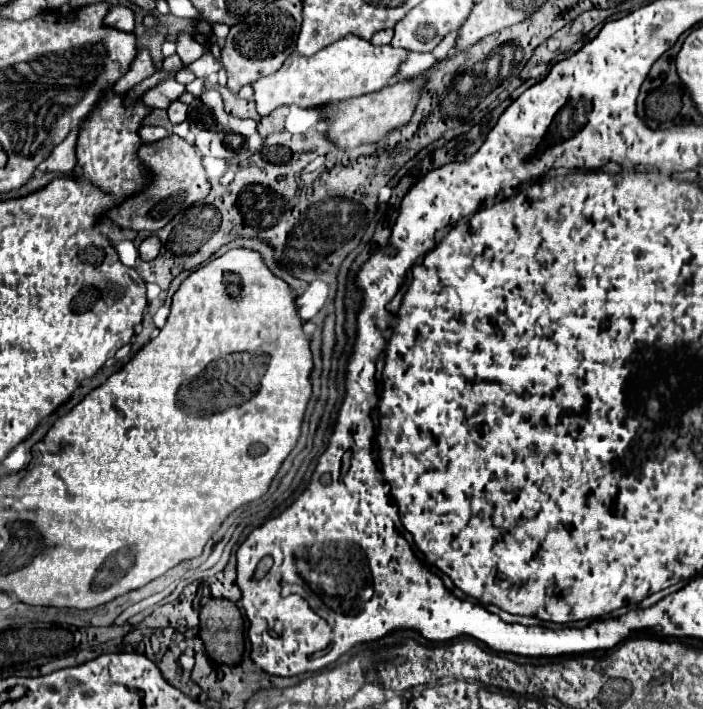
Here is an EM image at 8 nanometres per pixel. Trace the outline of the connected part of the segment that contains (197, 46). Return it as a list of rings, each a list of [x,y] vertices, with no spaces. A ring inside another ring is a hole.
[[[179,33],[179,37],[177,37],[177,55],[181,57],[183,63],[193,63],[203,53],[205,51],[203,51],[201,43],[197,43],[191,33]]]

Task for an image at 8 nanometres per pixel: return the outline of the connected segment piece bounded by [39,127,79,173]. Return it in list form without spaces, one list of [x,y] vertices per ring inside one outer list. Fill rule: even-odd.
[[[75,127],[71,135],[67,135],[67,139],[59,143],[59,147],[55,147],[55,151],[39,165],[39,169],[41,171],[61,171],[61,173],[71,171],[77,165],[77,159],[75,159],[77,135],[79,135],[79,127]]]

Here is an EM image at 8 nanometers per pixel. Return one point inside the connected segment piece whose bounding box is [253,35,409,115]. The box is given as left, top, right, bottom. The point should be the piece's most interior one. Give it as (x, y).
(353, 66)

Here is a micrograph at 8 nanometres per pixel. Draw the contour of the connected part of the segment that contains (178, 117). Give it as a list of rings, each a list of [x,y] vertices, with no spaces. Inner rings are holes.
[[[179,99],[173,101],[167,111],[169,111],[169,121],[171,121],[173,125],[185,121],[185,117],[188,117],[188,105],[181,103]]]

